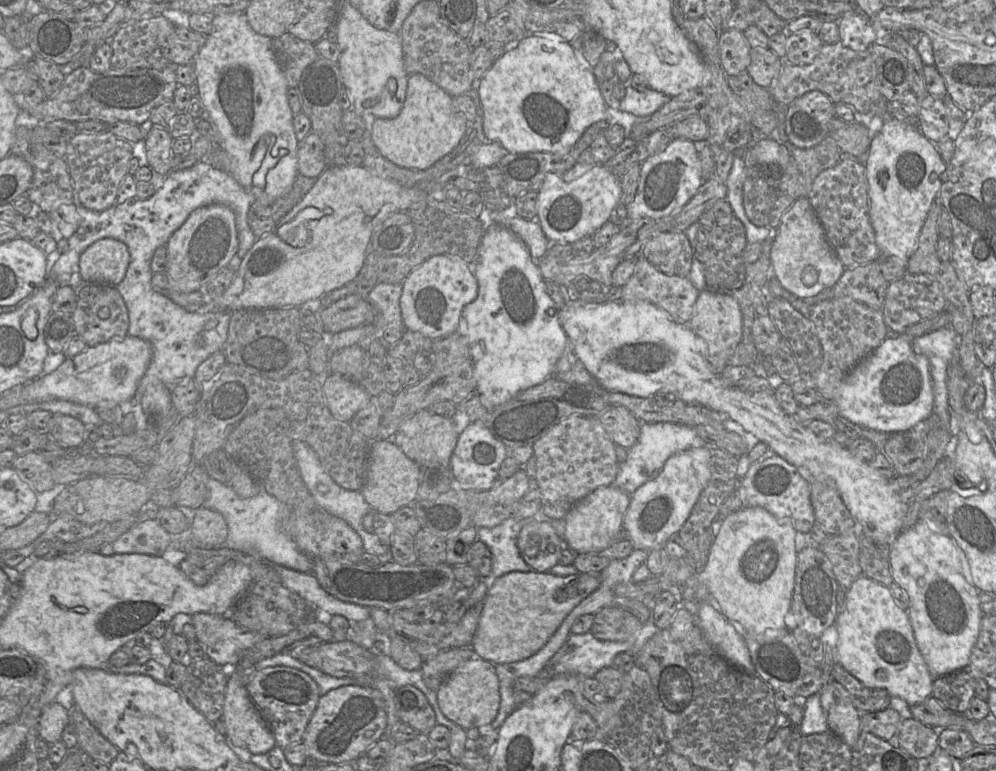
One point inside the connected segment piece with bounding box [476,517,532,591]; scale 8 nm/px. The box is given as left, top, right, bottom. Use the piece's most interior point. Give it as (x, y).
(502, 539)

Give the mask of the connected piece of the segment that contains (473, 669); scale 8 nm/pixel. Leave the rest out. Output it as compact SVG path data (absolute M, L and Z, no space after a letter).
M477 656L461 663L438 688L437 701L442 713L464 730L492 724L500 706L499 680L494 664Z

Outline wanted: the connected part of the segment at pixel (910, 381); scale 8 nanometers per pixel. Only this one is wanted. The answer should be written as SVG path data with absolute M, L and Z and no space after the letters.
M905 336L887 337L844 377L833 402L840 414L854 424L887 434L909 430L933 412L934 395L929 361L926 356L914 352L911 339Z

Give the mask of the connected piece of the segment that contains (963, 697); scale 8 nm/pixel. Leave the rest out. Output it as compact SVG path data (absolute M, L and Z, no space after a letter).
M957 670L933 680L931 695L945 708L957 713L967 713L975 696L975 679L968 670Z

